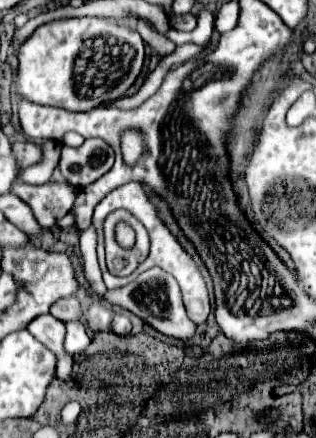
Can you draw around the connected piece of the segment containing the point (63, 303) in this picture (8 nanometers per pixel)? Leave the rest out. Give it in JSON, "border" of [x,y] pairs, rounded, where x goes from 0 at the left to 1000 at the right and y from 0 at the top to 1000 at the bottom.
{"border":[[[237,676],[225,680],[199,680],[187,689],[174,689],[174,699],[161,699],[155,717],[187,726],[193,735],[212,735],[212,731],[244,731],[250,726],[250,685]]]}

